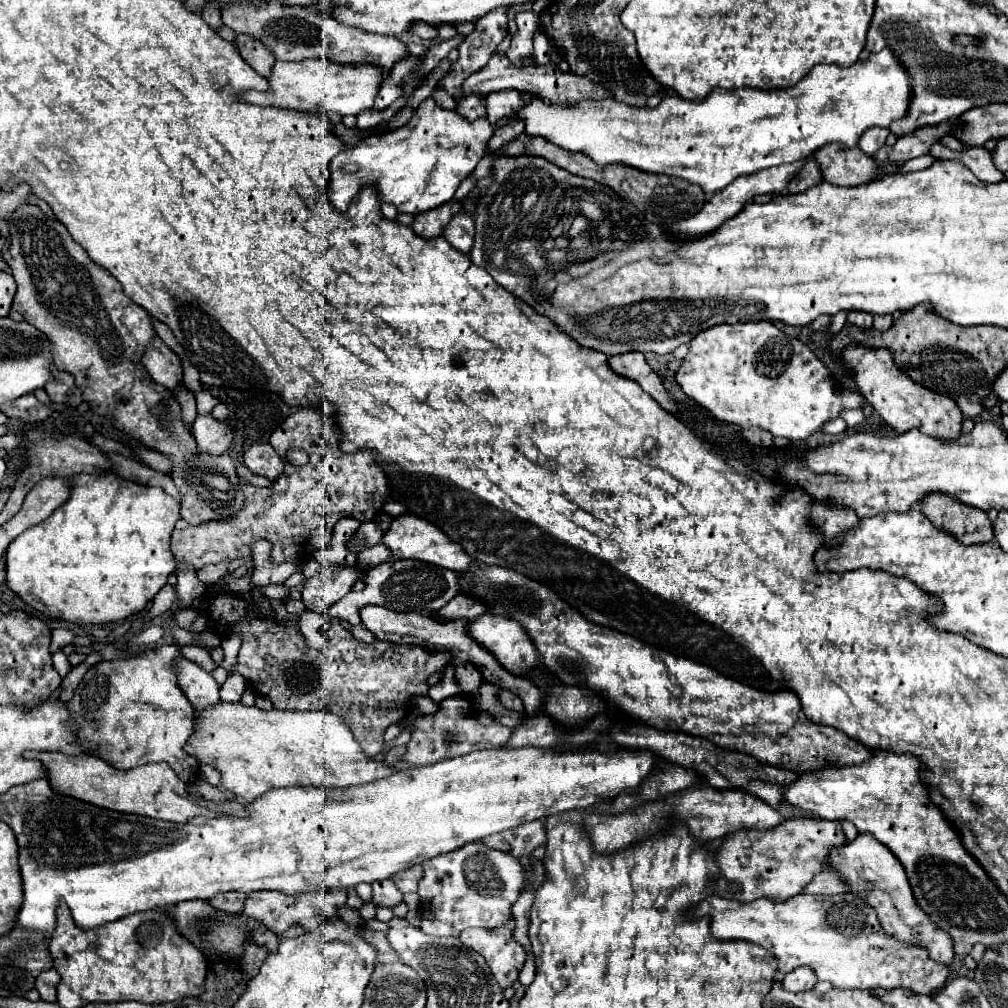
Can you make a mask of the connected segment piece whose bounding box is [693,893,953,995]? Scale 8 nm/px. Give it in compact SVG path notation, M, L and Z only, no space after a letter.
M801 893L783 903L769 899L739 903L713 895L693 911L711 915L711 933L717 939L743 939L765 947L779 959L781 975L807 965L817 973L819 981L831 981L837 989L909 989L923 995L933 995L953 981L951 965L935 963L925 947L897 941L885 933L875 909L865 905L861 897L853 897L853 893L833 897Z

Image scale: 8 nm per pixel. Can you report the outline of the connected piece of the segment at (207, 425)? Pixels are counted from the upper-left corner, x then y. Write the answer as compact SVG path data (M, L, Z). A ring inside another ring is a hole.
M203 415L195 419L191 433L197 443L197 453L207 453L207 455L221 455L233 441L231 431L225 423L219 423L211 415Z

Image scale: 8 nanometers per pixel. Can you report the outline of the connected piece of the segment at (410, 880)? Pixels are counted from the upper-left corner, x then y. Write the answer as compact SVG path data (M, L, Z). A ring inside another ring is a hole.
M413 865L413 869L405 869L401 873L395 873L391 881L397 885L401 893L415 893L417 891L417 881L423 877L421 865Z

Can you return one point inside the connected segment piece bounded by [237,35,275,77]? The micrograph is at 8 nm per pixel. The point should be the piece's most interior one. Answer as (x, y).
(254, 52)

